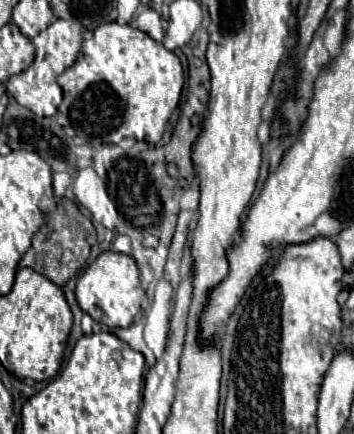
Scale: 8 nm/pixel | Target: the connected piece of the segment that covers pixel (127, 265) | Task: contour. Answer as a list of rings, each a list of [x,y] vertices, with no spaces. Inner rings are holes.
[[[102,252],[78,278],[76,300],[80,308],[90,314],[96,322],[106,322],[110,328],[126,328],[134,322],[142,310],[146,298],[144,288],[140,286],[140,272],[134,258],[118,252]]]

